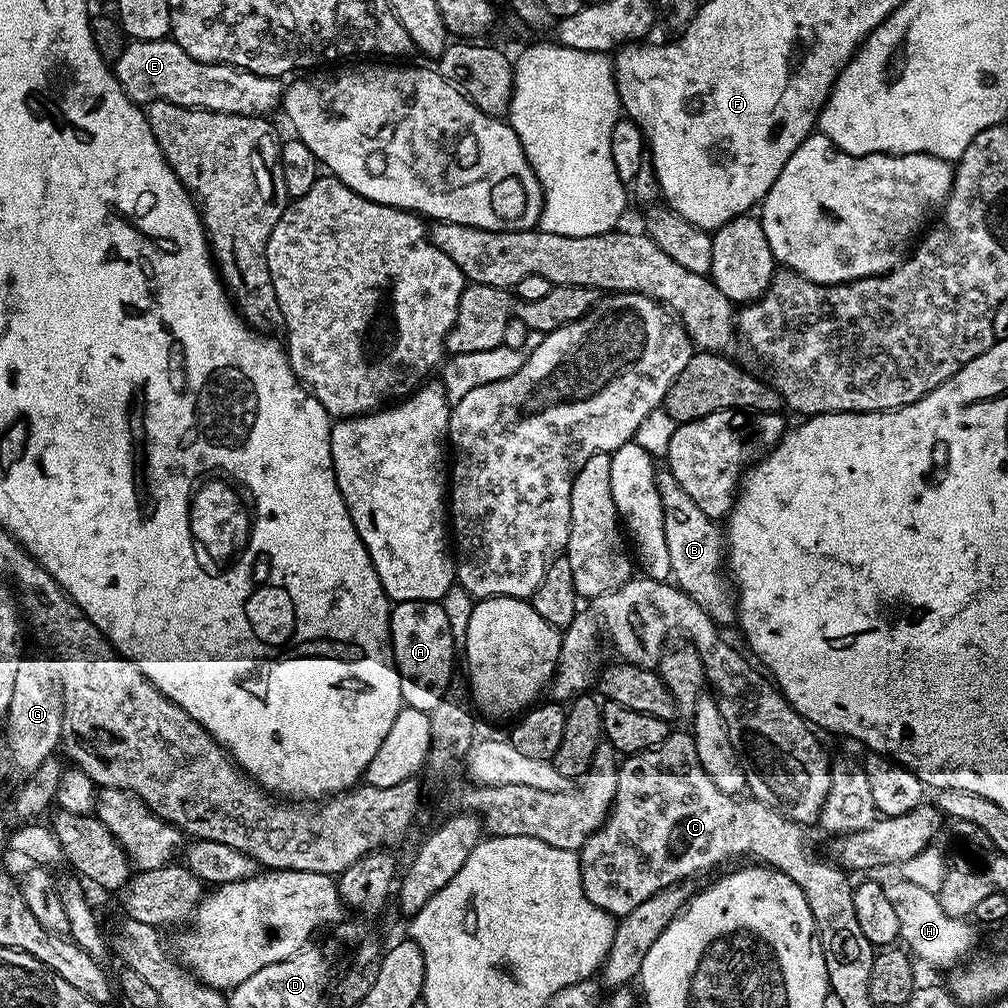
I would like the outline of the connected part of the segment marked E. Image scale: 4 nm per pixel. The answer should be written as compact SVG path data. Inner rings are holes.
M171 38L127 43L120 59L114 62L113 72L125 94L141 106L156 100L168 100L183 108L206 108L212 112L238 113L240 116L269 115L268 112L281 105L284 89L283 83L277 77L254 75L230 64L198 62Z

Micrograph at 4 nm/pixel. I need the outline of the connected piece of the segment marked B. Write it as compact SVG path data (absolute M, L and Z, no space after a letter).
M667 470L657 471L656 486L662 500L662 530L666 530L666 550L670 550L670 566L675 583L706 610L706 614L717 625L725 626L737 619L738 602L734 588L726 572L726 540L718 529L717 521L712 520L678 486L678 478Z

